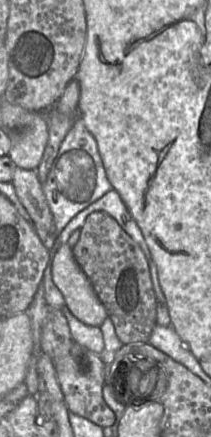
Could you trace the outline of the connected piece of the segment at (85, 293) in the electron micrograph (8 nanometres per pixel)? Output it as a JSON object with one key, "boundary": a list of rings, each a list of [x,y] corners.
{"boundary":[[[67,243],[58,247],[52,261],[51,269],[54,284],[63,294],[65,305],[72,315],[86,325],[100,327],[108,317],[107,311],[97,297],[91,282],[76,262],[72,248]]]}

